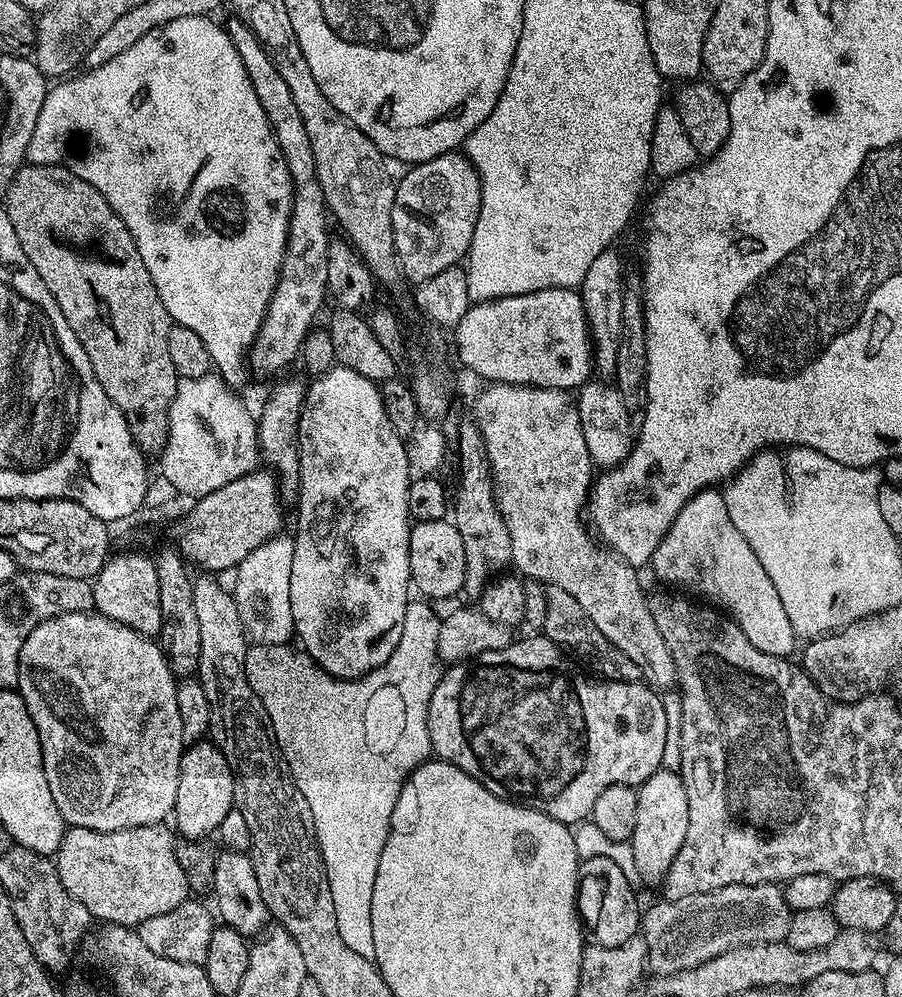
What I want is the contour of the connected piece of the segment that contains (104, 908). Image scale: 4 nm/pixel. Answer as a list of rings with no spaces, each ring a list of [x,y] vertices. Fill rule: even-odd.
[[[164,822],[117,832],[69,827],[64,833],[60,849],[54,854],[58,878],[62,878],[62,884],[69,894],[78,898],[78,902],[82,902],[82,906],[86,906],[86,910],[90,910],[97,921],[136,928],[146,922],[146,918],[158,918],[158,914],[166,914],[183,900],[189,899],[188,883],[180,875],[177,845],[172,844],[172,836],[174,837],[173,829]]]

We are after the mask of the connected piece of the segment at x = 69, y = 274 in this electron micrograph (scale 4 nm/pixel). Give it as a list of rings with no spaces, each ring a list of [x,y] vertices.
[[[25,163],[24,167],[14,174],[12,184],[8,188],[8,195],[3,197],[2,204],[8,213],[10,223],[14,225],[14,234],[18,234],[18,242],[22,242],[22,250],[26,250],[26,258],[30,258],[30,266],[38,270],[38,278],[42,278],[42,282],[46,282],[46,290],[54,294],[54,302],[58,302],[62,310],[62,318],[70,322],[70,330],[74,330],[78,342],[82,342],[82,350],[86,350],[86,358],[90,358],[90,366],[94,366],[94,374],[102,390],[106,390],[106,398],[110,398],[114,406],[122,410],[134,442],[145,454],[163,452],[164,443],[168,441],[168,411],[170,402],[176,393],[178,379],[174,370],[174,362],[170,362],[170,349],[166,343],[173,323],[166,314],[166,306],[162,306],[162,298],[158,298],[158,290],[154,290],[150,270],[146,270],[145,264],[142,263],[142,254],[138,254],[138,246],[134,246],[134,238],[130,238],[130,230],[126,230],[126,222],[122,222],[122,218],[114,214],[110,202],[106,202],[106,198],[102,198],[102,194],[98,194],[98,190],[94,190],[90,182],[82,182],[78,174],[74,174],[69,168],[63,168],[60,164]]]

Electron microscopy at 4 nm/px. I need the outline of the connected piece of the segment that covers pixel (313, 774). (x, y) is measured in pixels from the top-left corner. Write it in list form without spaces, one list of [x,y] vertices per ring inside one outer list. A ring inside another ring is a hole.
[[[409,599],[394,654],[374,671],[354,680],[330,675],[316,665],[308,652],[292,648],[291,643],[252,644],[244,653],[248,680],[266,706],[276,744],[314,818],[316,841],[330,882],[330,898],[334,898],[338,935],[350,950],[371,961],[374,961],[374,926],[370,922],[370,902],[374,902],[378,858],[382,846],[386,846],[394,806],[408,775],[433,755],[428,711],[438,683],[438,630],[442,616],[431,607],[435,608],[427,599]]]

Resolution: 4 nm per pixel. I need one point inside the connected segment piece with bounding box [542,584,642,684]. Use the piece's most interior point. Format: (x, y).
(567, 625)

